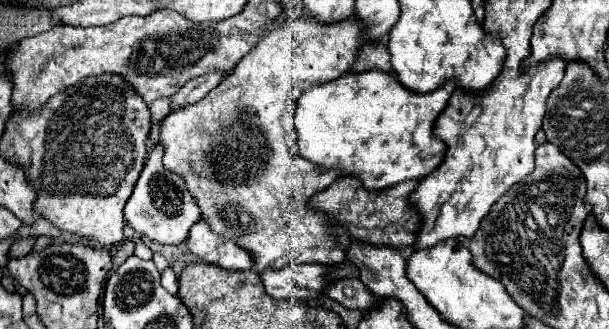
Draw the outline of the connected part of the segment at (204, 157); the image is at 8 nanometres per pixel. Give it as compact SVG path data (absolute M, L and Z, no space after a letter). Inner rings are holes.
M298 17L264 35L258 45L240 61L232 75L212 89L204 99L170 113L160 123L160 143L164 145L164 167L180 173L188 191L202 209L202 219L212 231L232 239L252 253L258 271L266 267L282 269L288 263L336 265L346 261L350 237L342 227L332 227L328 215L310 209L308 201L340 177L336 169L322 169L308 163L298 151L298 135L294 125L296 103L312 85L332 81L352 69L358 53L370 39L360 39L360 19L344 19L340 23L316 23Z

